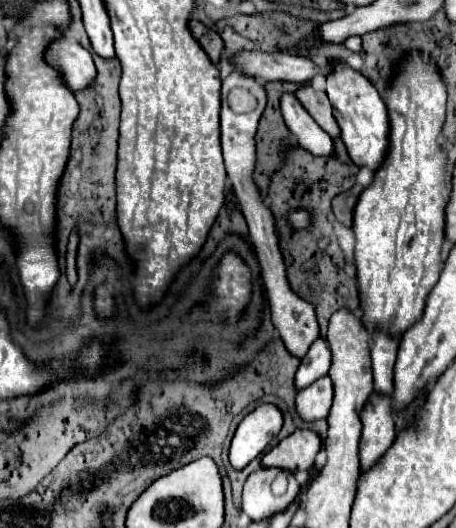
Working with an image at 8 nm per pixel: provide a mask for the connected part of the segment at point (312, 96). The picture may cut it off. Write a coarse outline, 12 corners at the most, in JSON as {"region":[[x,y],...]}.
{"region":[[297,92],[301,106],[327,134],[341,136],[325,92]]}

